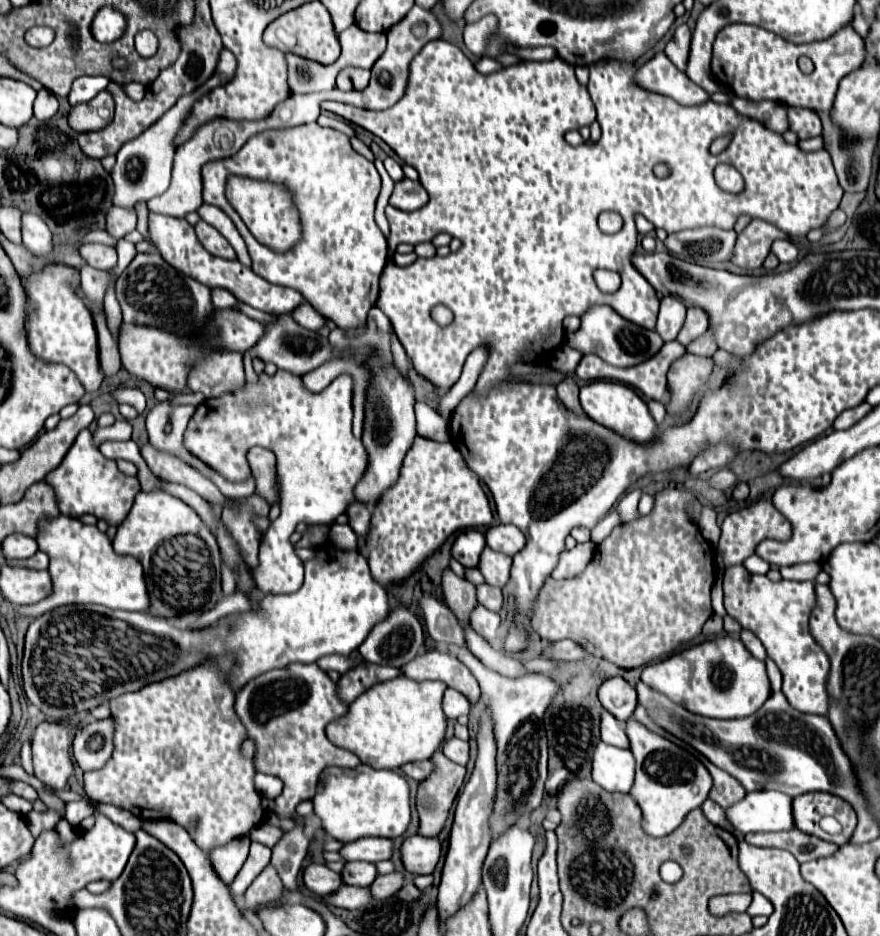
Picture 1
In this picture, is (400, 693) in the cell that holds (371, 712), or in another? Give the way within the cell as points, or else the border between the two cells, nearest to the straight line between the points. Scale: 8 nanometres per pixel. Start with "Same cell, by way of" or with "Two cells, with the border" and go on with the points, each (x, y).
Same cell, by way of (387, 707)

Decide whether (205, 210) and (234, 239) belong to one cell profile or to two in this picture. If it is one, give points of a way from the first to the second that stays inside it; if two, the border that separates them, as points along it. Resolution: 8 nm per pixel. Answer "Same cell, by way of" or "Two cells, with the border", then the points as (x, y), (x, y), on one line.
Same cell, by way of (224, 221)

